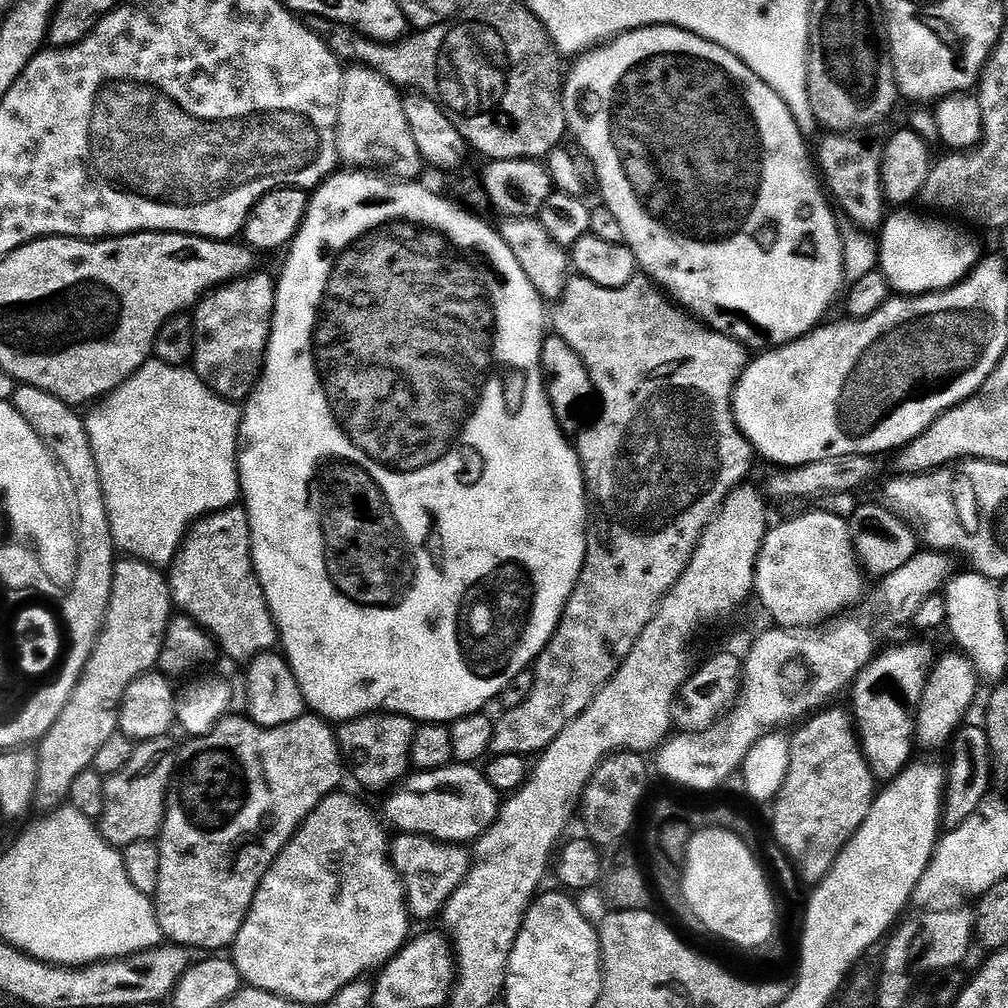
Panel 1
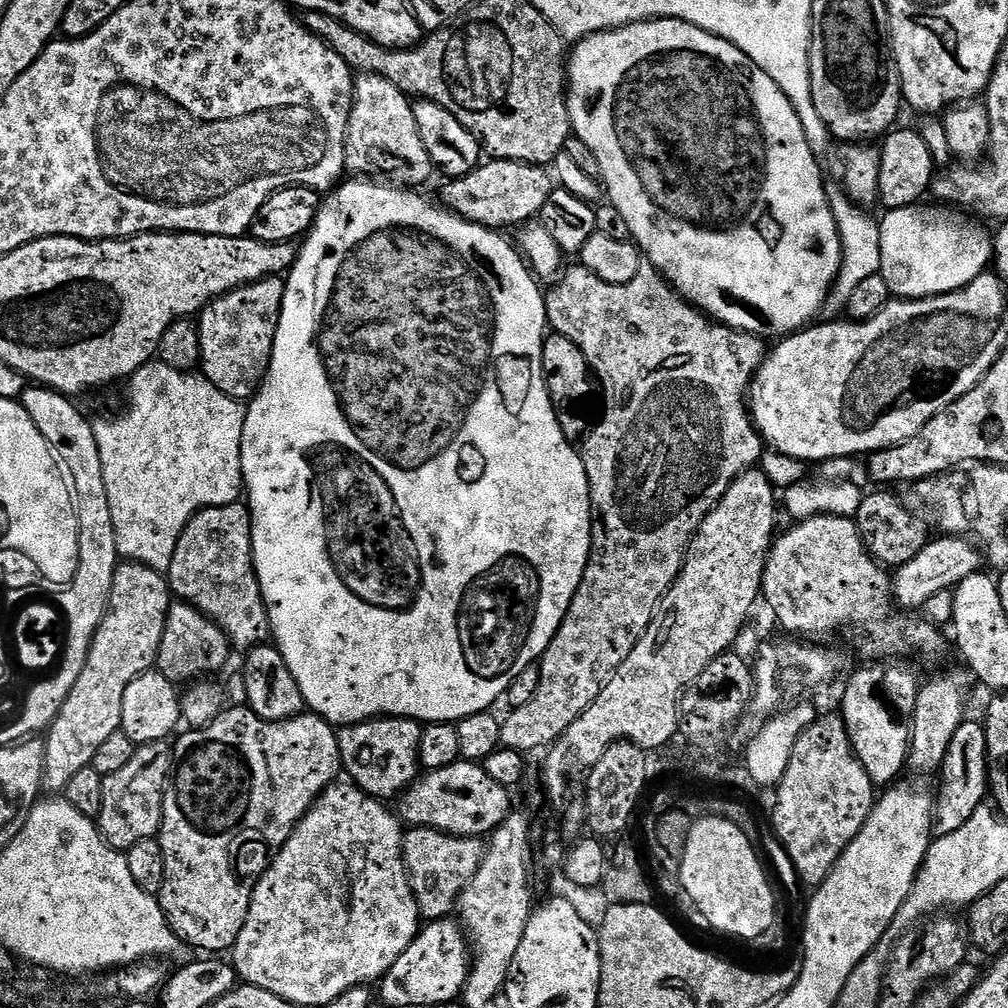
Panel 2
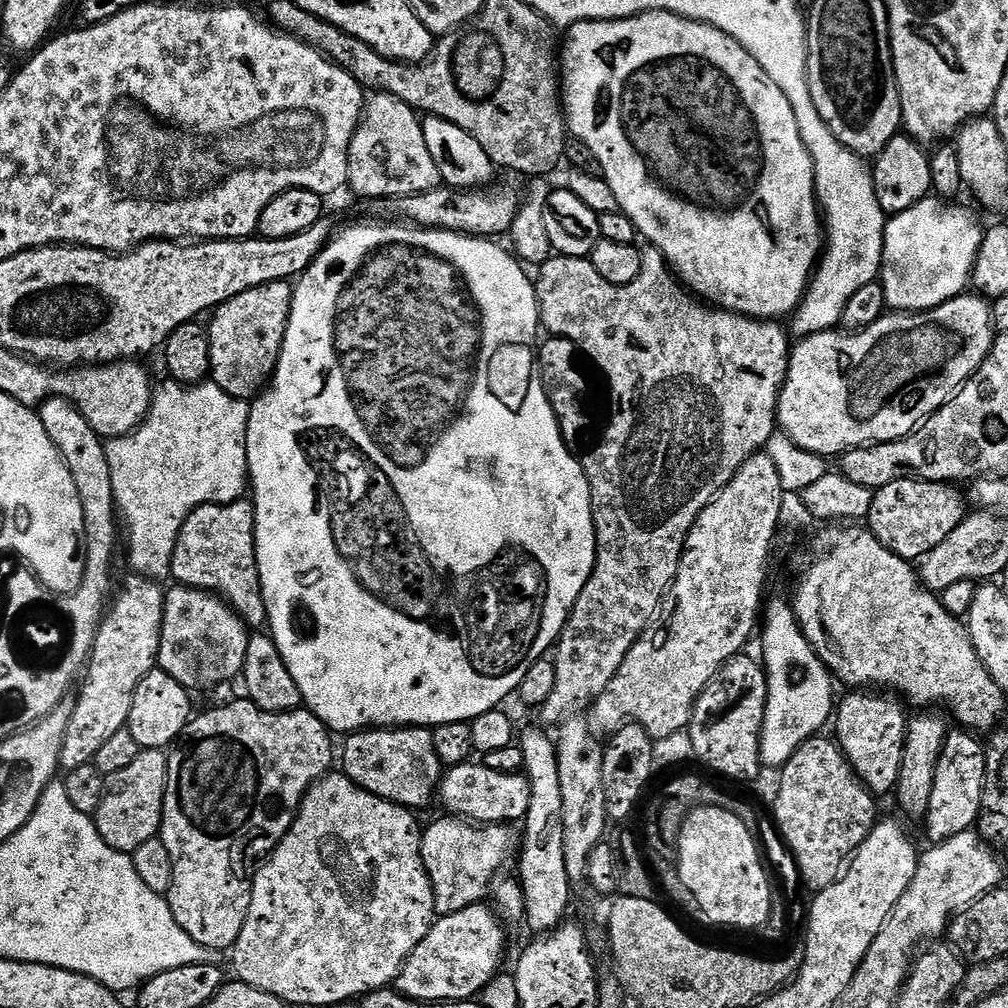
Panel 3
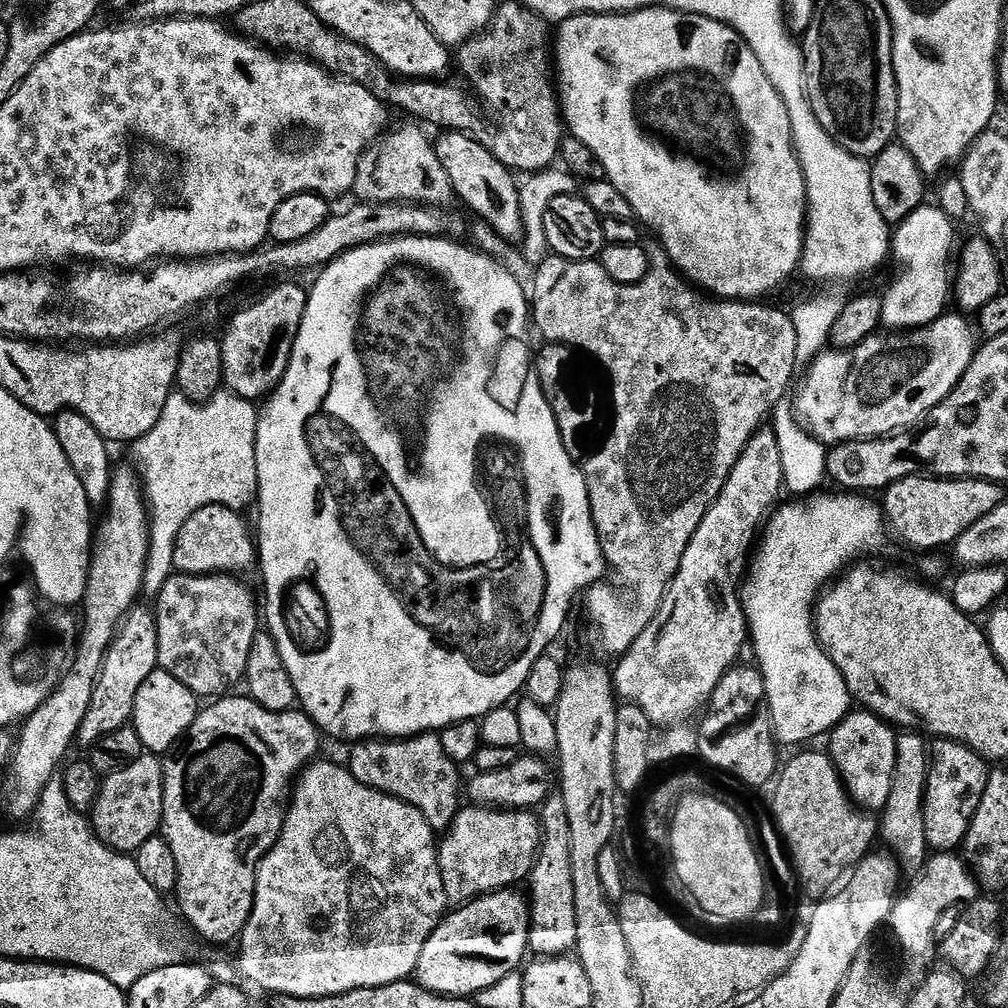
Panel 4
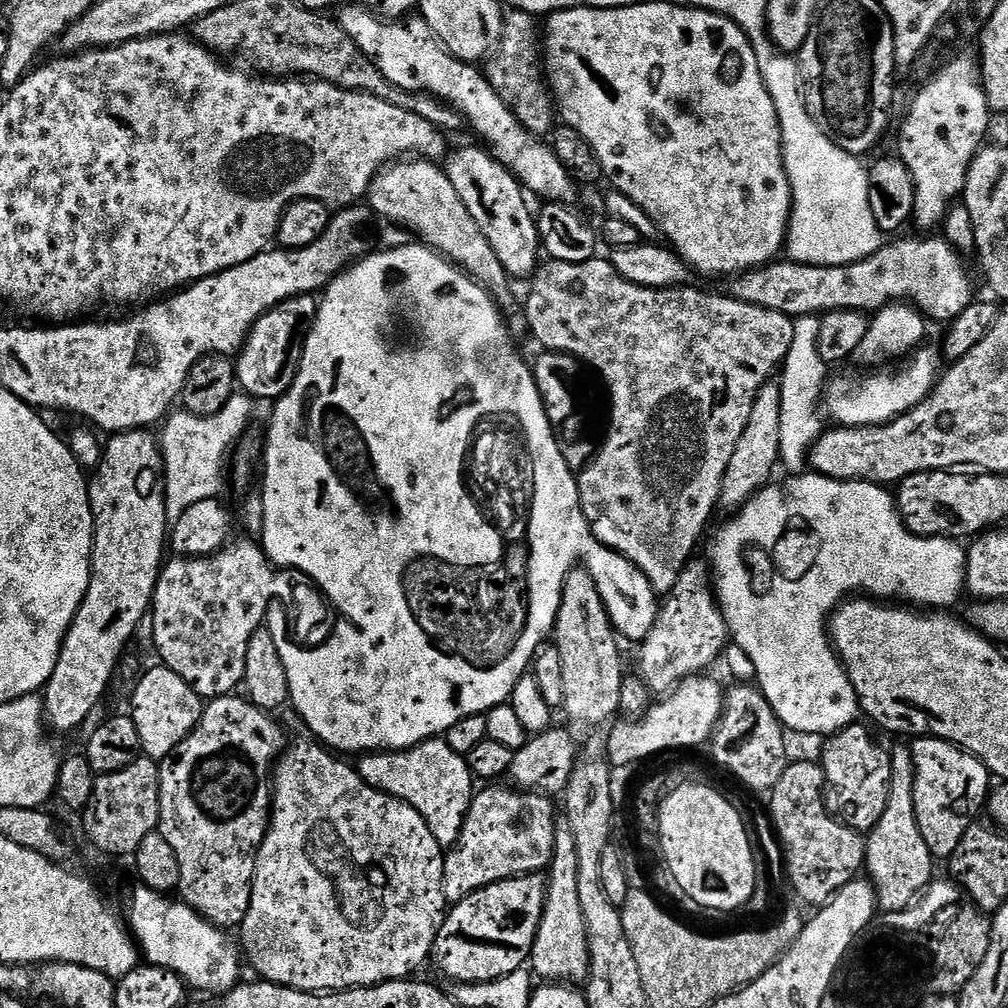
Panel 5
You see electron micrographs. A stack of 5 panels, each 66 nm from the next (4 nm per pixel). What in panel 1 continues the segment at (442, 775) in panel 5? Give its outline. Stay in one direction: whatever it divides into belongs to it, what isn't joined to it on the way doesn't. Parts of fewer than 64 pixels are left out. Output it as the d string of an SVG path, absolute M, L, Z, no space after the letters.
M371 712L356 720L341 723L338 728L340 751L344 753L350 772L364 788L388 790L405 779L410 772L410 746L414 742L417 721L397 712Z

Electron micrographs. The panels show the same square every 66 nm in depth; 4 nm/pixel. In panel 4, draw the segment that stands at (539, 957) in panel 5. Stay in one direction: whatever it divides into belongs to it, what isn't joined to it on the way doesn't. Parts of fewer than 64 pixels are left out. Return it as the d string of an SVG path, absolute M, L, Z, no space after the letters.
M558 794L549 795L539 809L538 819L542 833L540 850L536 853L536 862L527 881L532 891L528 913L528 946L540 958L563 956L571 953L576 946L574 886L570 878L570 828L563 798Z

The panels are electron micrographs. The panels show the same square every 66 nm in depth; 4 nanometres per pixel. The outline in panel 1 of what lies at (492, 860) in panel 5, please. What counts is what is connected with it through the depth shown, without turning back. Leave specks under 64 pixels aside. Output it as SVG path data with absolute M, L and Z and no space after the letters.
M405 832L397 835L390 844L390 863L395 869L396 875L403 885L404 895L408 911L413 917L420 920L428 920L431 916L439 917L444 911L444 904L458 890L458 886L466 878L470 863L469 853L463 847L454 844L445 844L434 840L430 836L416 836L413 832Z

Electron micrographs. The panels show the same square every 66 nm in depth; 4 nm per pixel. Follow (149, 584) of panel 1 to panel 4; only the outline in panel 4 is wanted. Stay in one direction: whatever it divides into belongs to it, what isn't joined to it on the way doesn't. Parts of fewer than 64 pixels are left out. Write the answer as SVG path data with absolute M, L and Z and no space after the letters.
M137 606L131 608L124 615L124 621L120 624L120 629L116 632L116 637L110 642L110 646L104 655L102 670L96 679L94 692L90 698L90 708L86 710L86 716L82 718L82 724L78 735L78 744L82 747L91 749L99 745L106 734L114 730L125 727L131 721L132 711L134 710L134 698L138 698L138 690L142 690L142 682L150 678L152 672L158 668L158 630L156 629L156 614L151 607L143 608Z

